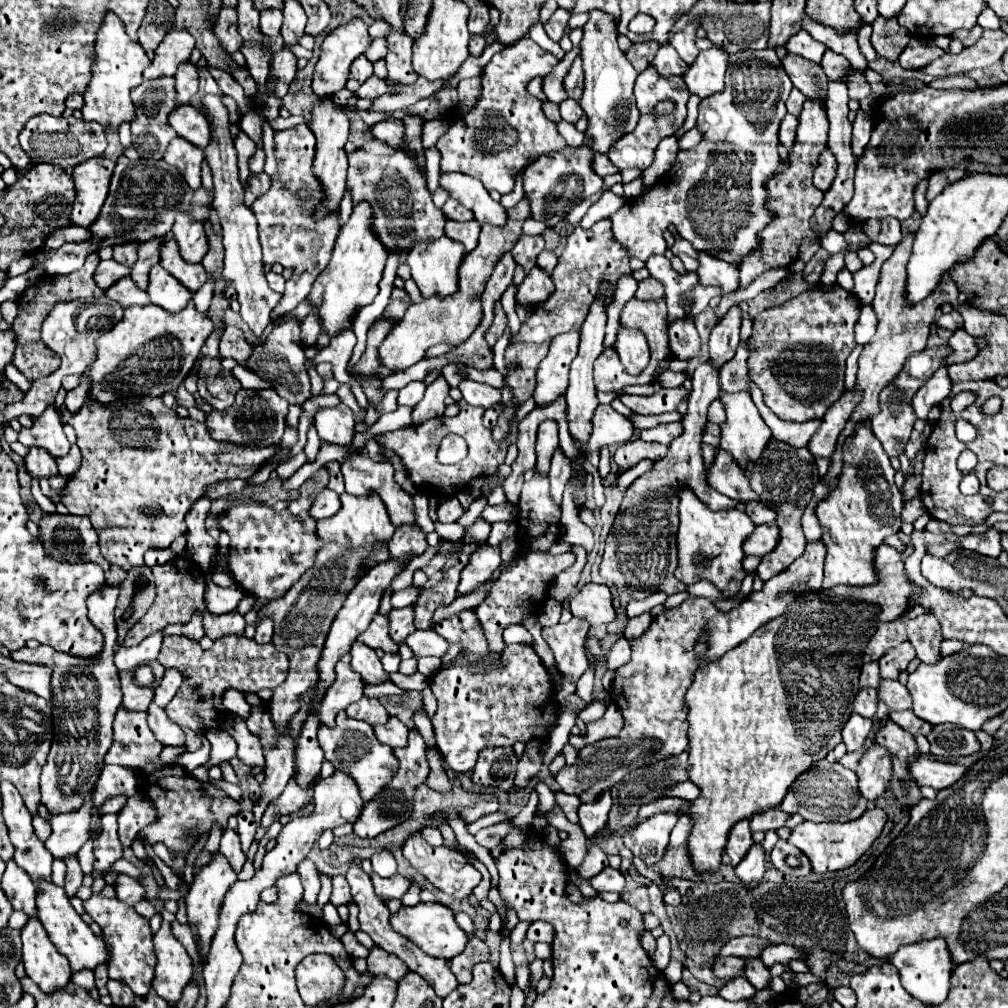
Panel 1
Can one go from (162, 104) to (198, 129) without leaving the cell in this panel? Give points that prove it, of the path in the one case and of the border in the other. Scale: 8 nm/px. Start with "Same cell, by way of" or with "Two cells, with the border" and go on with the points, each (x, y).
Two cells, with the border (177, 135), (176, 131), (172, 128), (172, 126), (168, 124), (168, 116), (175, 110), (175, 107), (177, 107), (178, 104)

